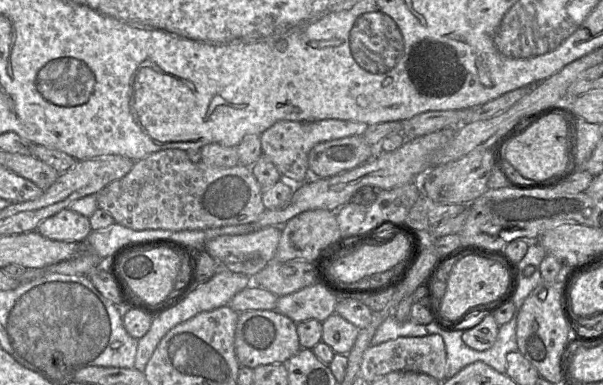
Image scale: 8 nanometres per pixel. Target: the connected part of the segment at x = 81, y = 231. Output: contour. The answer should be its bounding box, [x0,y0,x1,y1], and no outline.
[37,208,92,242]

